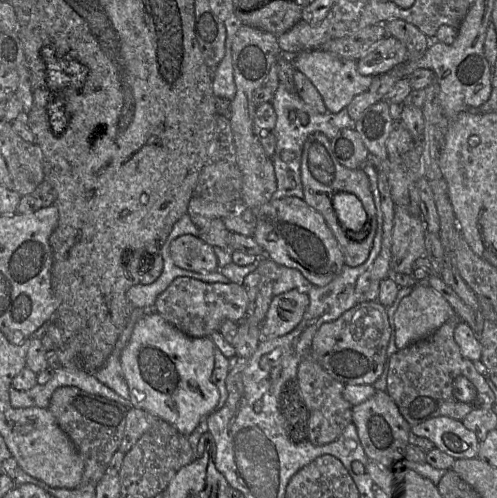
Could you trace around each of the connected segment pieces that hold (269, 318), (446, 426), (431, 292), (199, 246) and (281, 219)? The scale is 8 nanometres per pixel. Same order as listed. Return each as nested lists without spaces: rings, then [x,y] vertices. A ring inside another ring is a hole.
[[[296,289],[273,296],[261,326],[261,341],[288,334],[302,320],[309,296]]]
[[[439,416],[412,426],[411,432],[414,436],[427,438],[436,449],[455,459],[477,458],[480,440],[459,420]]]
[[[415,286],[393,315],[395,345],[403,349],[426,339],[455,315],[449,302],[432,287]]]
[[[189,234],[177,237],[170,245],[174,264],[182,269],[195,272],[219,270],[218,257],[214,248],[202,239]]]
[[[285,197],[271,199],[255,210],[256,227],[254,240],[264,249],[264,254],[280,266],[296,269],[313,285],[323,287],[341,272],[345,262],[344,255],[323,216],[310,207],[303,199]]]

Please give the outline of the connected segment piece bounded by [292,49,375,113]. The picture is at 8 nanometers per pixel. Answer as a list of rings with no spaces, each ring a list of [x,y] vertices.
[[[319,49],[300,52],[292,65],[312,82],[321,95],[327,112],[330,113],[338,113],[346,109],[354,97],[367,90],[375,79],[373,76],[358,73],[357,61],[341,59]]]

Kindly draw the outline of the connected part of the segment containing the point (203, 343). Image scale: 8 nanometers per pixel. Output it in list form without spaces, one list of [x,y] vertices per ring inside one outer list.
[[[146,312],[135,324],[120,356],[131,404],[167,421],[182,434],[191,434],[201,420],[216,411],[220,399],[220,391],[212,381],[215,349],[216,345],[210,337],[190,337],[169,324],[158,312]]]

